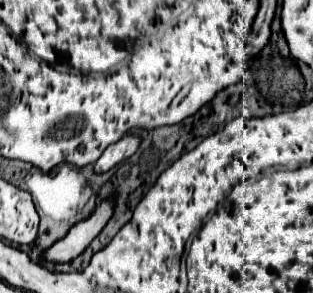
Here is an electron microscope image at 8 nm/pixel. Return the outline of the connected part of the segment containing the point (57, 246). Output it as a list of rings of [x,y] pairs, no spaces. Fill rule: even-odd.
[[[104,201],[102,205],[94,209],[94,213],[88,219],[76,223],[64,239],[56,241],[44,253],[44,259],[52,263],[66,263],[66,261],[76,259],[90,245],[90,241],[102,231],[102,227],[108,223],[110,217],[112,217],[112,205]]]

